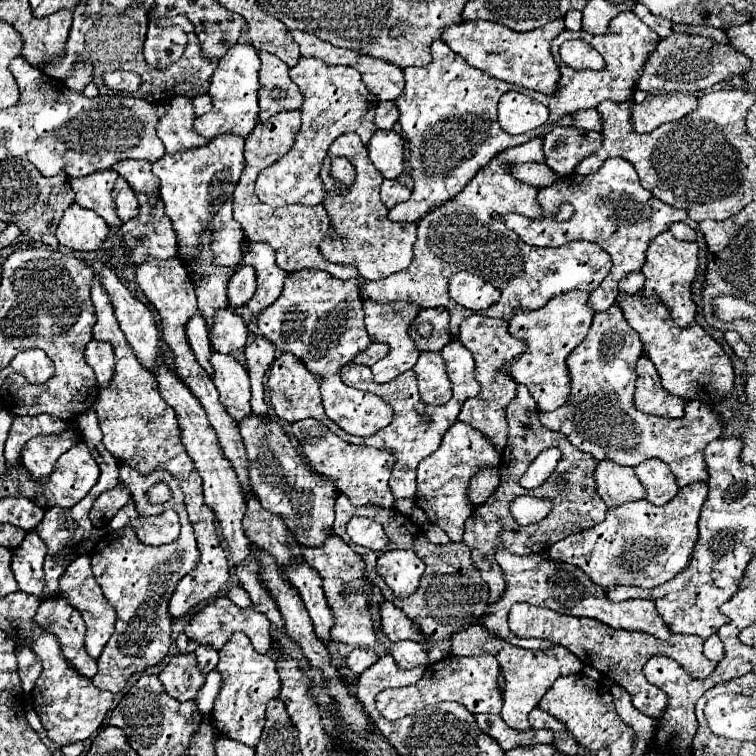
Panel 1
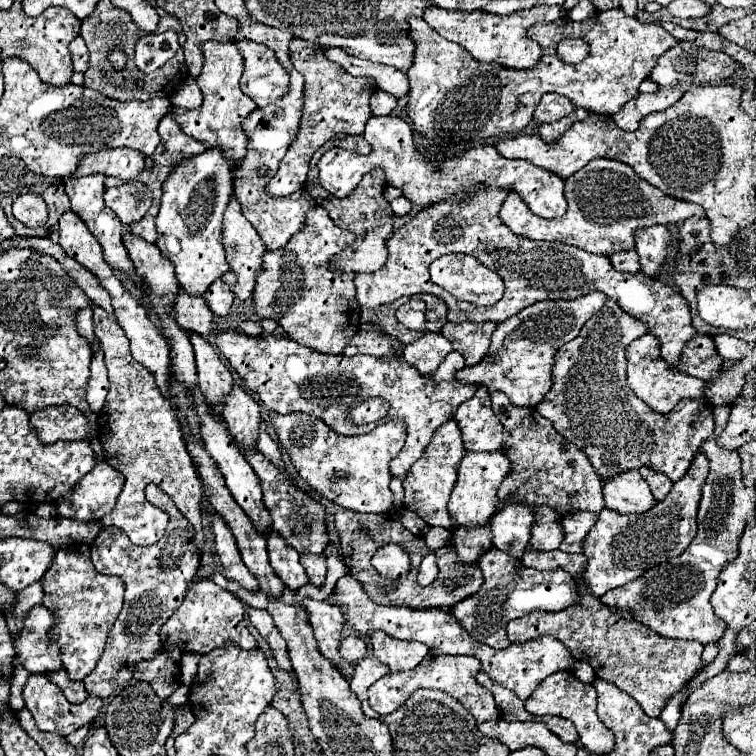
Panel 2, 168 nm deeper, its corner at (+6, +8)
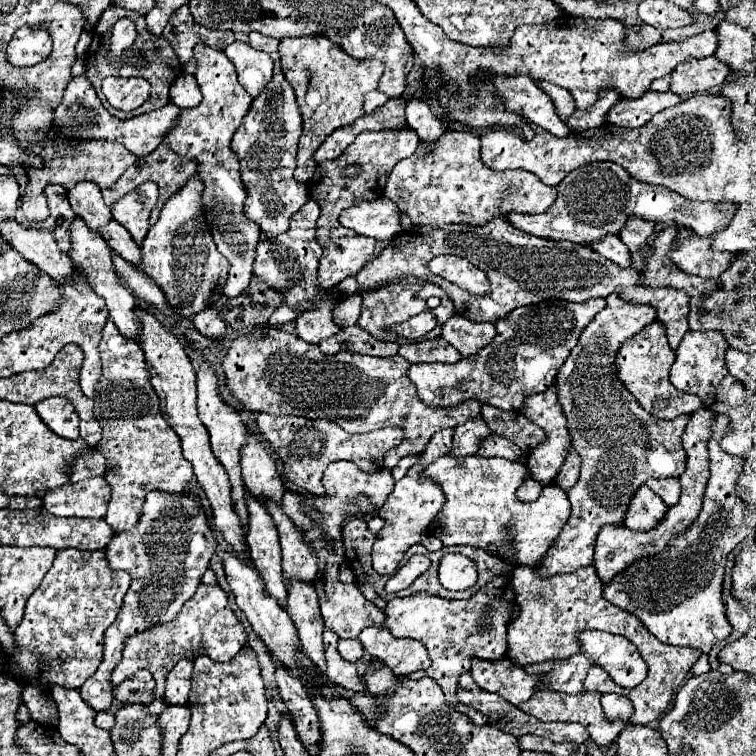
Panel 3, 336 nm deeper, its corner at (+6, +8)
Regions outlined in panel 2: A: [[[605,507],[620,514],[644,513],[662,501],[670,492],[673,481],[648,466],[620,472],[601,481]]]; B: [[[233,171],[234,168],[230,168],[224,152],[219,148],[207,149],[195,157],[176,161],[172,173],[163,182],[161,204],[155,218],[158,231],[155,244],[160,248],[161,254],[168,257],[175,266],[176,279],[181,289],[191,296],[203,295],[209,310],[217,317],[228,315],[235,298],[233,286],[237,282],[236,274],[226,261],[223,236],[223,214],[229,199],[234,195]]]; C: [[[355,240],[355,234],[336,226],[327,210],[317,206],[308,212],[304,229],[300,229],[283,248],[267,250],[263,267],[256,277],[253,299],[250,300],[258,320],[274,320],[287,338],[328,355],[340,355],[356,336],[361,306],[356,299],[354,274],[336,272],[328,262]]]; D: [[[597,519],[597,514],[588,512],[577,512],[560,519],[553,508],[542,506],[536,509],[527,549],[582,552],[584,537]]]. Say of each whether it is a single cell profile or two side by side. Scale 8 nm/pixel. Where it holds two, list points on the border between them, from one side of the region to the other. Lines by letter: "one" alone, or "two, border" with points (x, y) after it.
A: two, border (639, 469), (639, 474), (645, 480), (649, 491), (656, 501)
B: two, border (230, 269), (220, 275), (205, 290), (203, 295)
C: one
D: two, border (561, 519), (563, 537), (558, 546), (559, 548)

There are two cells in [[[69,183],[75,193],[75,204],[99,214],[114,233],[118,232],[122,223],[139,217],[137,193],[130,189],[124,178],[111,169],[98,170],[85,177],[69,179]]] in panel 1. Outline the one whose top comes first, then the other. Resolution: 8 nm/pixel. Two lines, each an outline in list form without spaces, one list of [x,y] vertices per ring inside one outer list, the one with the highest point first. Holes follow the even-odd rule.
[[[106,169],[94,171],[85,177],[69,179],[75,193],[75,204],[99,214],[114,233],[118,232],[123,223],[117,217],[111,196],[118,178],[118,173]]]
[[[119,177],[116,179],[111,196],[120,221],[125,223],[132,220],[132,218],[139,217],[137,193],[130,189],[128,182],[124,178]]]

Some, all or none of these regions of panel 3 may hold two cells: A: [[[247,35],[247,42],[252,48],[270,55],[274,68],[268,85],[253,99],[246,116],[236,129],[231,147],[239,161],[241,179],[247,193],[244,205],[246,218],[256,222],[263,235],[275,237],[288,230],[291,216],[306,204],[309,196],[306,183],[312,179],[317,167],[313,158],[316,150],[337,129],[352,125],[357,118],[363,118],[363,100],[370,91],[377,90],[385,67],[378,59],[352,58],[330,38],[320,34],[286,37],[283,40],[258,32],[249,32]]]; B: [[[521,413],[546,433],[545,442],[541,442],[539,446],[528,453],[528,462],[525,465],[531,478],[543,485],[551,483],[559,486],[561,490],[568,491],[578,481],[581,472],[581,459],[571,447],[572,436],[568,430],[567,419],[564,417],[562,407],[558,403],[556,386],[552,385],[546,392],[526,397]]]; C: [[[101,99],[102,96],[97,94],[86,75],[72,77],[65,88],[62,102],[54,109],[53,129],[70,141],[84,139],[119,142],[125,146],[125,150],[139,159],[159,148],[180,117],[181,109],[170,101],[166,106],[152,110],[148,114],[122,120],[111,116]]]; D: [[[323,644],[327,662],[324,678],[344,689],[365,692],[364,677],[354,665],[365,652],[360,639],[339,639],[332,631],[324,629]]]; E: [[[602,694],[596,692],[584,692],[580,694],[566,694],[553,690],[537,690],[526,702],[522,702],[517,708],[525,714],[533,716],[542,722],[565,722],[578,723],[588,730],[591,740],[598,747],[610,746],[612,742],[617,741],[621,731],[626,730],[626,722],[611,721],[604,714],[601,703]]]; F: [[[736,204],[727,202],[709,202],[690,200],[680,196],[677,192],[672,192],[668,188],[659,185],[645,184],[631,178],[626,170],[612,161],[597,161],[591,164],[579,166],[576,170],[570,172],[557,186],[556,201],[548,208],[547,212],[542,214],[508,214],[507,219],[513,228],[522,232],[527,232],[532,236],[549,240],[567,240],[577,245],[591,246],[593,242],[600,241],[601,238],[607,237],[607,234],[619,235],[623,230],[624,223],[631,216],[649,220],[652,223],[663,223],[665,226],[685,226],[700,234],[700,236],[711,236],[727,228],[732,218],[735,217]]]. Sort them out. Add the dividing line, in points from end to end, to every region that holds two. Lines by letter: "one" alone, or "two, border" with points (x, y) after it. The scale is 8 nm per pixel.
A: two, border (280, 40), (277, 52), (281, 69), (293, 90), (302, 120), (292, 175), (305, 183)
B: two, border (571, 447), (562, 465), (551, 482)
C: one
D: two, border (338, 638), (337, 651), (347, 661), (353, 663)
E: one
F: one

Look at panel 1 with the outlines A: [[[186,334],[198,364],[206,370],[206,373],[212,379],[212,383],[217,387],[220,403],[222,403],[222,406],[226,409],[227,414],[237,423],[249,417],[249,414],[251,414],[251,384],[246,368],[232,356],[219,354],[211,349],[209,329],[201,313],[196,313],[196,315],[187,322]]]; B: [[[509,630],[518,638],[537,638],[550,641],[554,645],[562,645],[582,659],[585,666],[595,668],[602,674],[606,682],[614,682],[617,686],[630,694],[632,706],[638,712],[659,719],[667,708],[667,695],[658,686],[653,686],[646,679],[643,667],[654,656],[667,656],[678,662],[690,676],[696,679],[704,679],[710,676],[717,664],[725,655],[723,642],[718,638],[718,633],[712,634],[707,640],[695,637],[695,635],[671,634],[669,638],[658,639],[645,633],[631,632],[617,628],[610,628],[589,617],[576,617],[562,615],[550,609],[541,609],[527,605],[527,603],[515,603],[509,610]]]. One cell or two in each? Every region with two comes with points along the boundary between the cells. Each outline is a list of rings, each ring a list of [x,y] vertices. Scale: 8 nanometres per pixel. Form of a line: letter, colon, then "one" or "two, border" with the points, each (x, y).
A: two, border (213, 351), (209, 357), (214, 371), (212, 378)
B: two, border (704, 641), (702, 652), (716, 664)

